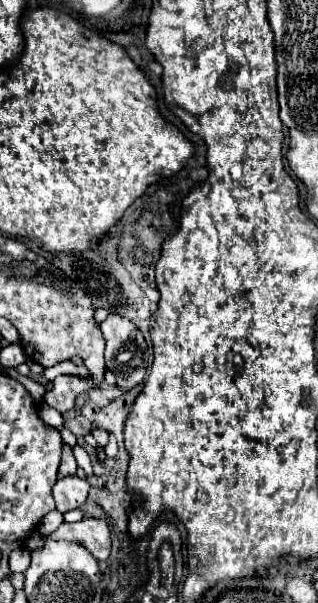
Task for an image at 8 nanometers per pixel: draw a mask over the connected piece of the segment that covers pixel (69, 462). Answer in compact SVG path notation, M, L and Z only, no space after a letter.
M63 446L63 456L61 456L61 466L59 466L59 476L71 476L77 472L77 462L73 456L71 446Z

